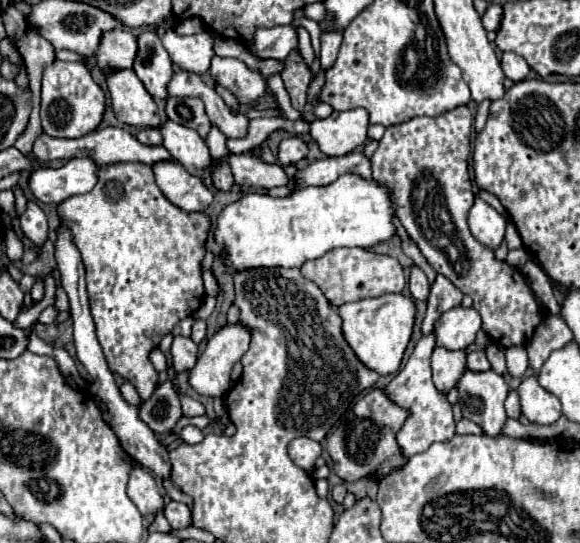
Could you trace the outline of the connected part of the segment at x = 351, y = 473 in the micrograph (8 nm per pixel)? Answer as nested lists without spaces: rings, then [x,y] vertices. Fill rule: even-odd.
[[[371,389],[355,407],[347,413],[347,421],[341,421],[337,431],[327,439],[327,451],[333,459],[333,471],[343,477],[343,481],[357,481],[369,477],[371,473],[387,475],[393,469],[401,469],[407,461],[401,457],[395,435],[405,421],[407,411],[391,403],[381,389]]]

